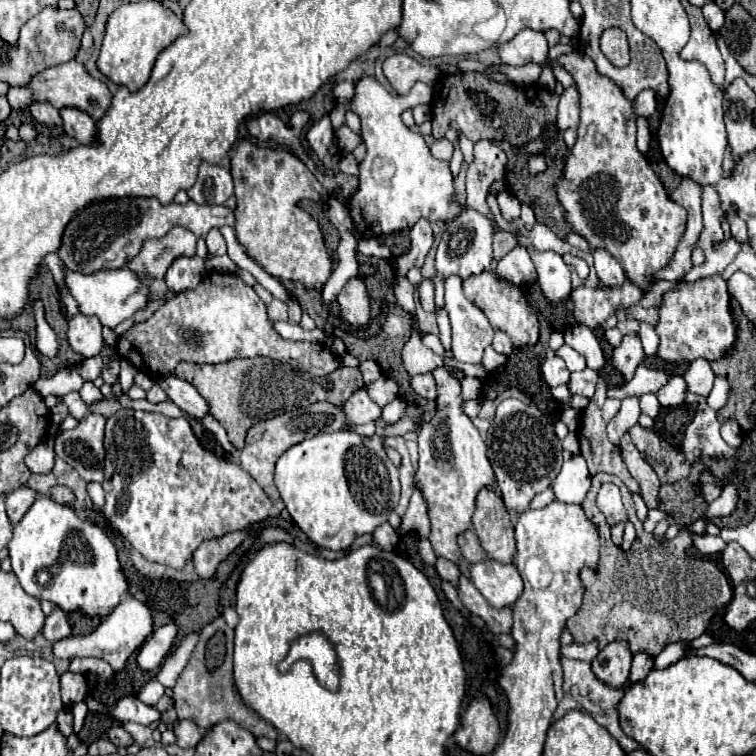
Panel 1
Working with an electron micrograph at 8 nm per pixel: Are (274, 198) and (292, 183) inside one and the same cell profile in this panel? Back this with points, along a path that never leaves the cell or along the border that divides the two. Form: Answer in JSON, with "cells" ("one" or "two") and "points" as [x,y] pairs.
{"cells":"one","points":[[280,186]]}

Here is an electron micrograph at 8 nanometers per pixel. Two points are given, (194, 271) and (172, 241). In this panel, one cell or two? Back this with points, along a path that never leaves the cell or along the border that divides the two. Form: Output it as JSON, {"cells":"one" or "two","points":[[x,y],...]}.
{"cells":"two","points":[[164,278],[166,276],[168,267],[172,264],[172,261],[175,261],[178,257],[191,257],[196,255]]}

